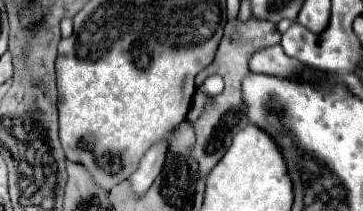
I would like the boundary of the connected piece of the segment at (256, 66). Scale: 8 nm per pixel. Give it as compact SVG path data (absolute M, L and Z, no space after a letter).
M279 44L261 48L249 58L251 72L265 72L265 74L273 74L273 76L279 76L279 74L291 76L301 68L303 68L303 64L285 56L285 52Z

